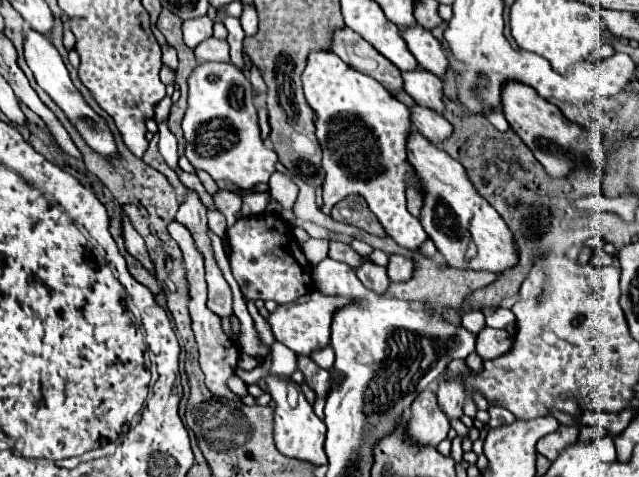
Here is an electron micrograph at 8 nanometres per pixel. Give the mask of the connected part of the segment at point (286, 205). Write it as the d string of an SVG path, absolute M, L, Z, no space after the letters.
M273 173L269 181L269 195L279 201L283 209L291 209L297 199L297 185L283 173Z

